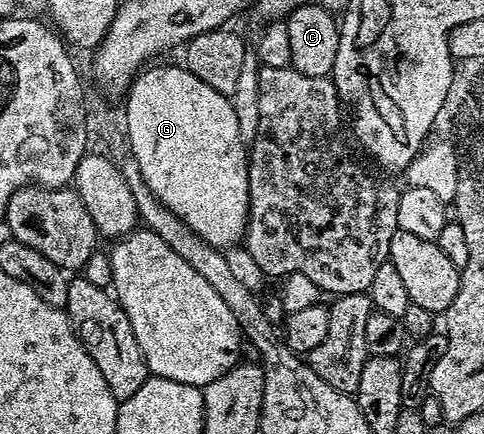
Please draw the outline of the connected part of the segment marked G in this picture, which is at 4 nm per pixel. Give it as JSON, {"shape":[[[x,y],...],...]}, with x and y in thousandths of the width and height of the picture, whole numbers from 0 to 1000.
{"shape":[[[376,150],[318,152],[298,159],[258,219],[258,316],[267,353],[283,369],[291,406],[300,406],[300,424],[308,424],[316,452],[415,544],[415,553],[455,571],[492,567],[510,535],[514,336],[498,323],[477,228],[457,212],[440,212],[432,194],[415,194],[415,184]]]}

